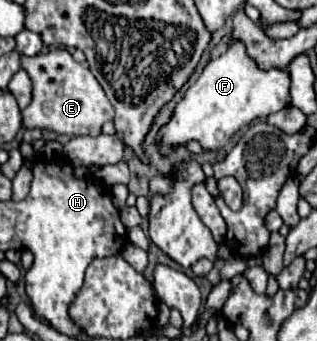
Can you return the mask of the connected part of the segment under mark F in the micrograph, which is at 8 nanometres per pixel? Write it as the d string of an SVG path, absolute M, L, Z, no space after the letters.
M241 42L231 44L219 58L211 60L203 74L199 76L199 80L185 92L183 100L175 104L171 120L159 128L157 132L157 150L161 156L167 156L171 152L171 148L187 144L191 140L199 140L201 148L205 152L217 152L221 150L237 130L241 130L243 126L251 124L253 120L261 120L267 118L273 112L279 112L283 108L287 108L291 102L289 96L289 72L285 70L259 70L259 66L255 66L255 62L251 62L251 58L247 58L247 52L243 50Z

